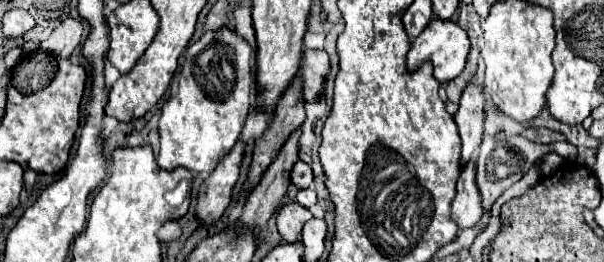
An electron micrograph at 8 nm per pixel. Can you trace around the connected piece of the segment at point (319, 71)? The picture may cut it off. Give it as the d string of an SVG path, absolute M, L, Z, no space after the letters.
M305 50L303 66L299 70L299 74L305 80L305 84L303 84L305 102L315 102L321 96L329 68L331 68L329 56L325 50Z

